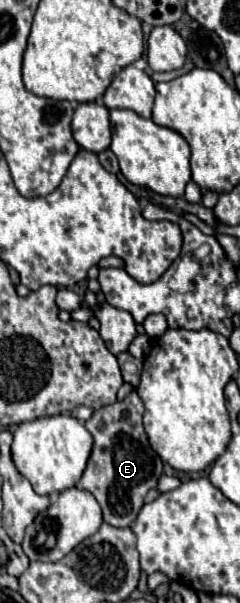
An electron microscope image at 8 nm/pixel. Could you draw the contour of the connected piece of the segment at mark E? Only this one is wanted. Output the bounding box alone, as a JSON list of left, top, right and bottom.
[77,390,163,528]

